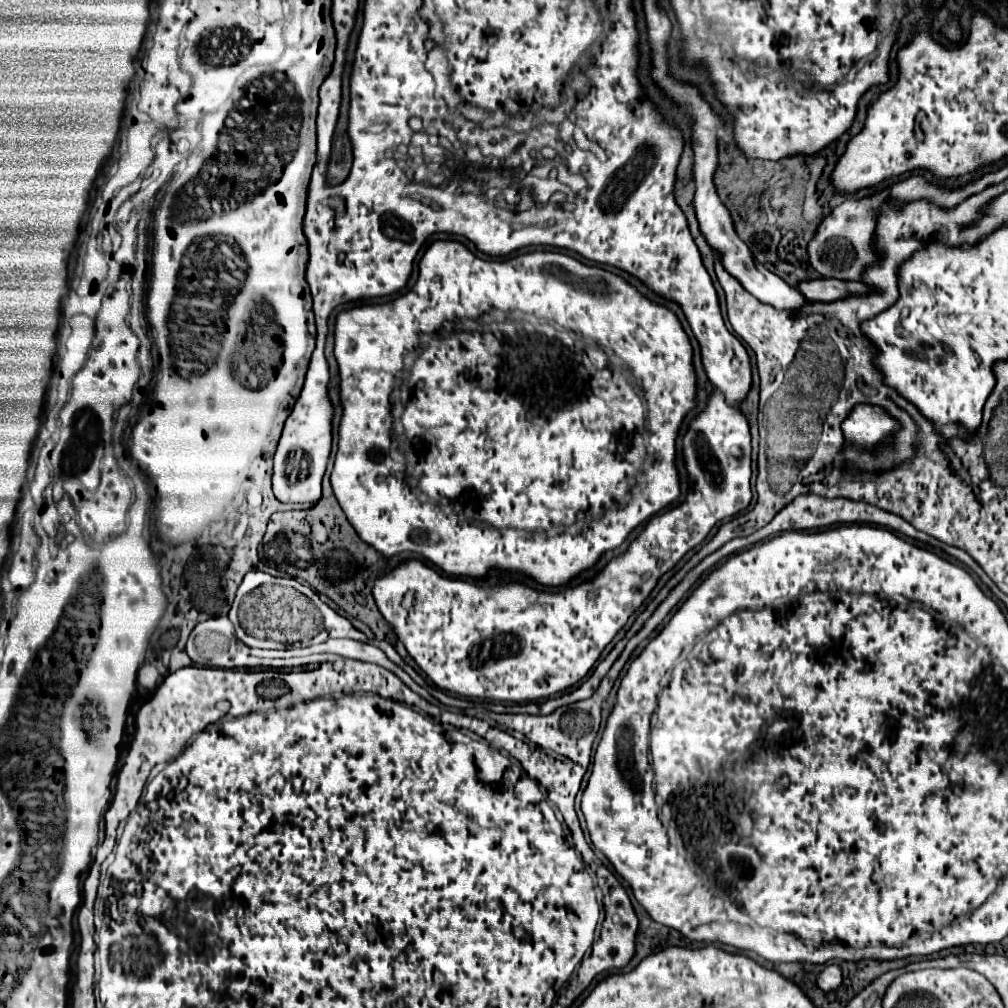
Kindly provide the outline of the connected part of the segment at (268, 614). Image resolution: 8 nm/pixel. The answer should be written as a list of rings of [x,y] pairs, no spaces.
[[[248,572],[238,588],[238,598],[240,598],[240,626],[244,628],[246,634],[254,638],[266,638],[266,640],[276,640],[284,644],[296,644],[310,640],[314,636],[320,638],[352,638],[352,640],[362,640],[368,642],[368,638],[356,630],[348,618],[340,616],[336,610],[332,610],[328,604],[316,596],[316,592],[294,578],[276,578],[266,572]]]

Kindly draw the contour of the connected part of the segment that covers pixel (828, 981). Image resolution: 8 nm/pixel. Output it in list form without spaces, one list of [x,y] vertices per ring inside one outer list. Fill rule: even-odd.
[[[836,964],[826,966],[826,968],[820,972],[818,980],[816,980],[816,986],[818,986],[820,990],[824,990],[824,992],[836,990],[840,984],[842,984],[842,972],[840,972],[840,968],[838,968]]]

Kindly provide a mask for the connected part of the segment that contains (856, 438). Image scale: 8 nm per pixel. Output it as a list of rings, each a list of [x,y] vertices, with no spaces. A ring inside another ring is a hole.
[[[856,406],[856,410],[852,410],[852,414],[844,420],[842,430],[848,442],[872,448],[878,440],[896,434],[898,422],[882,408],[876,410],[876,406]]]

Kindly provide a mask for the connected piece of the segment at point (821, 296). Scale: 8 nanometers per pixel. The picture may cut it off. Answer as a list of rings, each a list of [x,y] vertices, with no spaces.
[[[806,280],[796,286],[796,290],[810,302],[834,302],[846,298],[848,294],[864,294],[868,288],[862,282],[848,282],[848,280]]]

